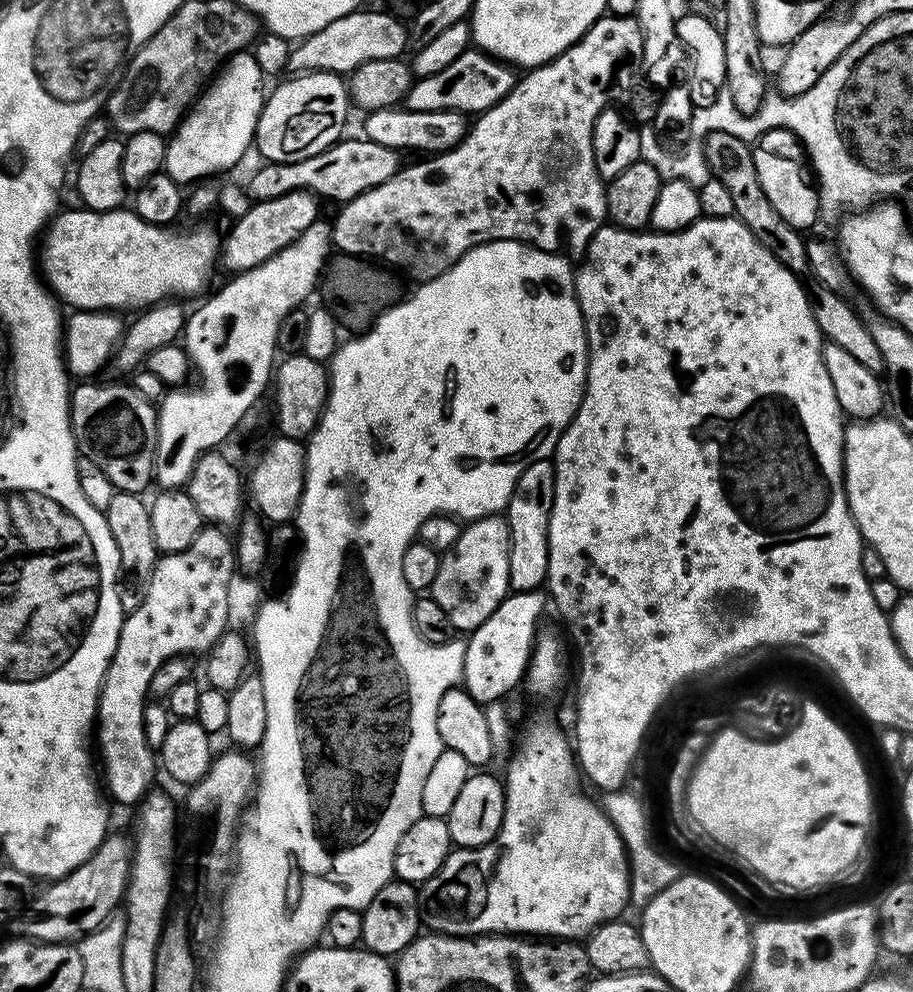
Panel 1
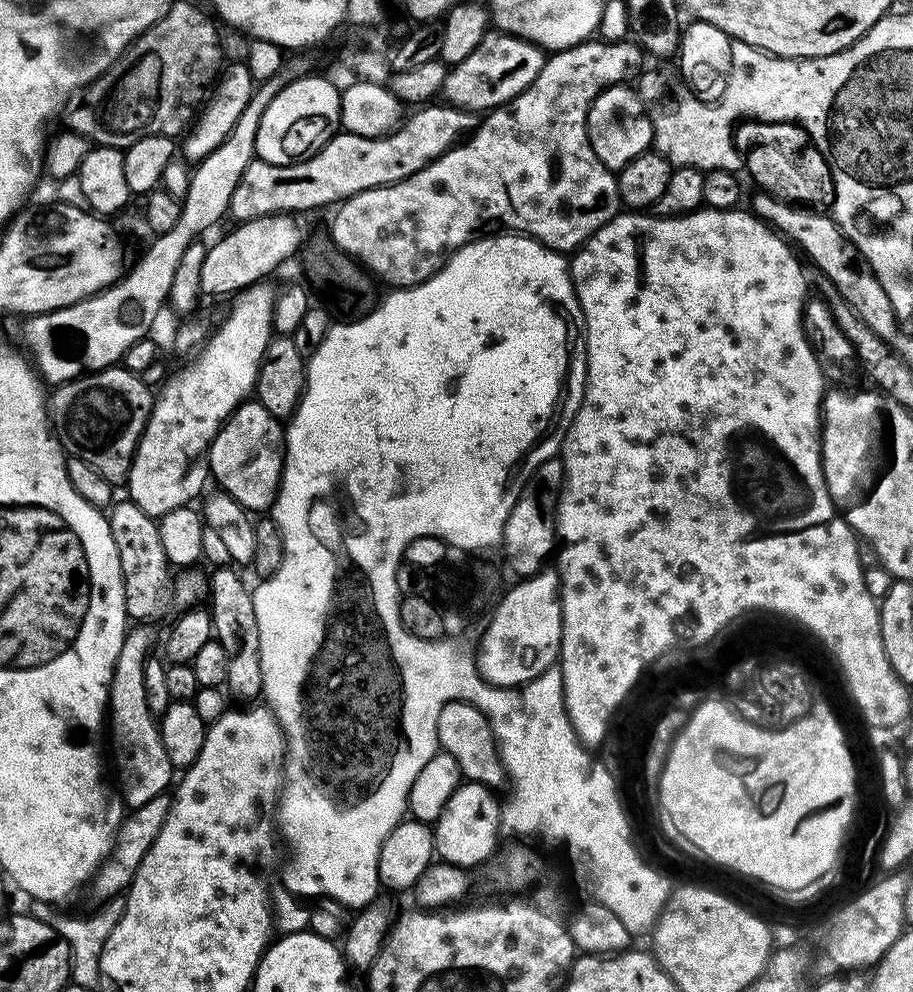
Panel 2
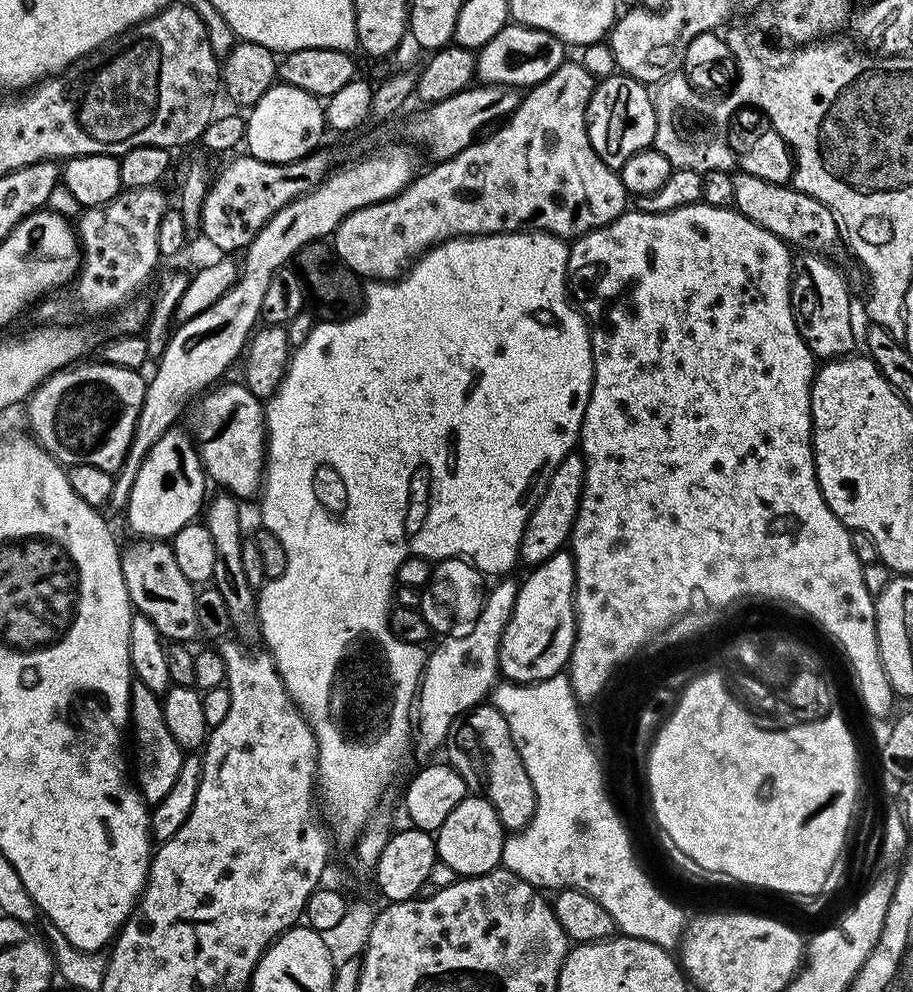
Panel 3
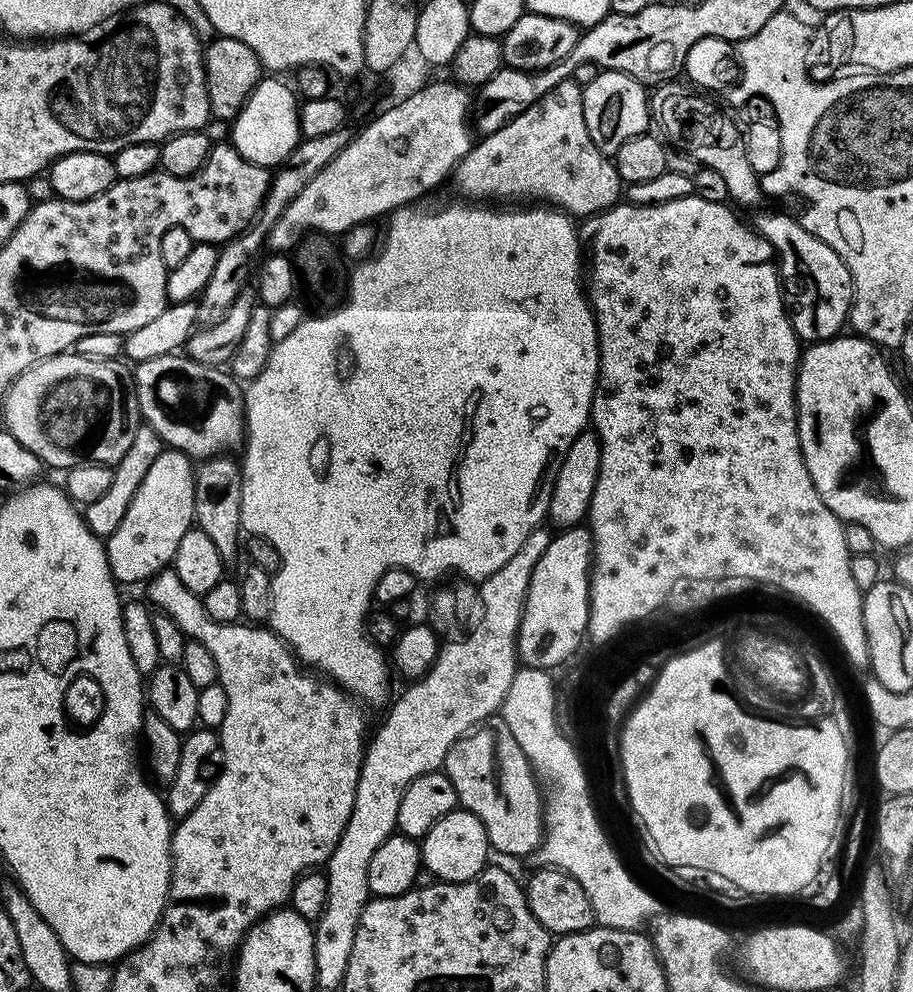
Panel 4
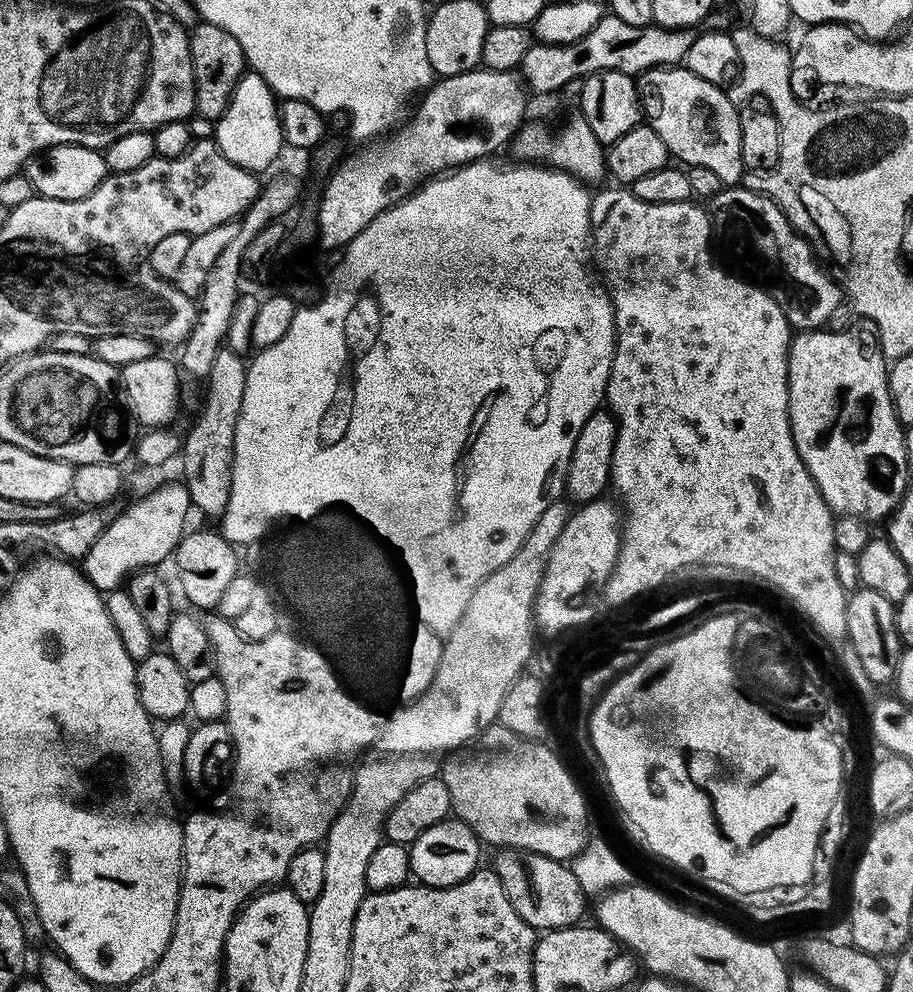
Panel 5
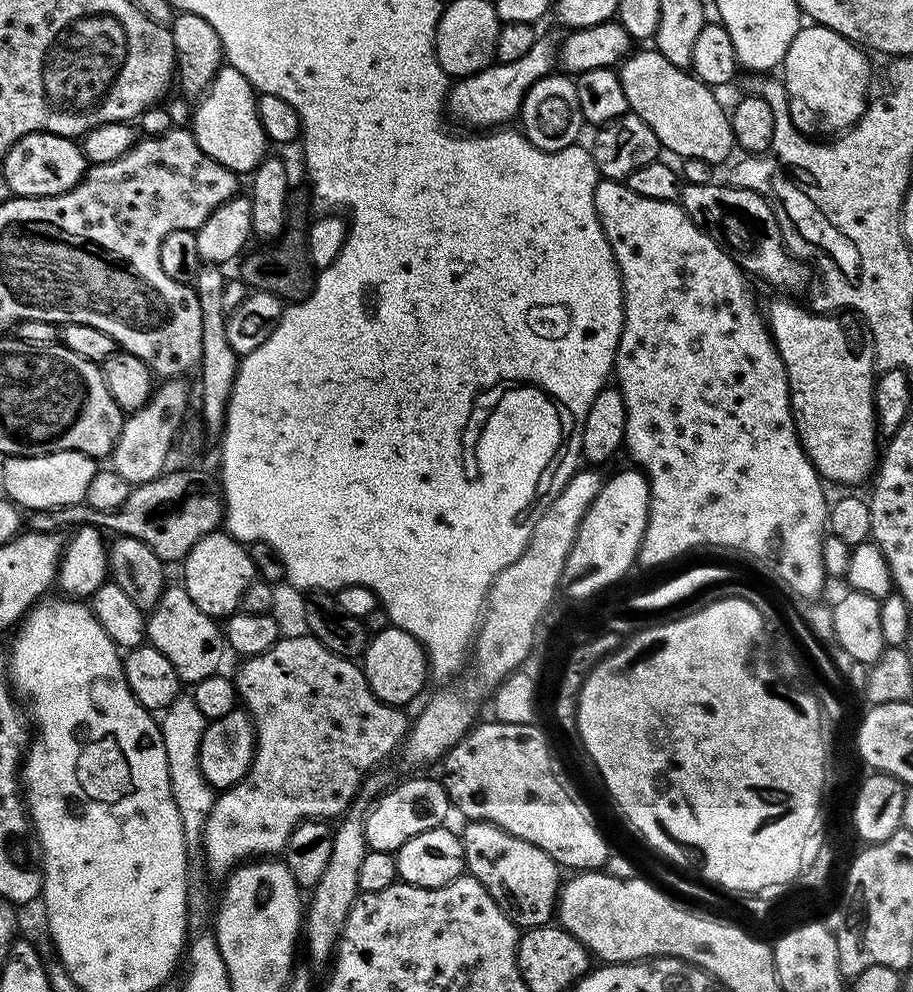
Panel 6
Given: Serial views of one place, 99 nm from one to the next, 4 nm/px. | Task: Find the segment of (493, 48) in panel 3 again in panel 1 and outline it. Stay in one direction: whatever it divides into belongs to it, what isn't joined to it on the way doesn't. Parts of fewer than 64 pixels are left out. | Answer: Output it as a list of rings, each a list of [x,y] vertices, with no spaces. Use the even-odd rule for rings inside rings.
[[[466,50],[450,66],[438,74],[421,76],[412,85],[406,97],[407,107],[423,112],[454,110],[465,114],[482,114],[492,108],[510,91],[518,79],[517,73],[507,63],[479,50]]]

